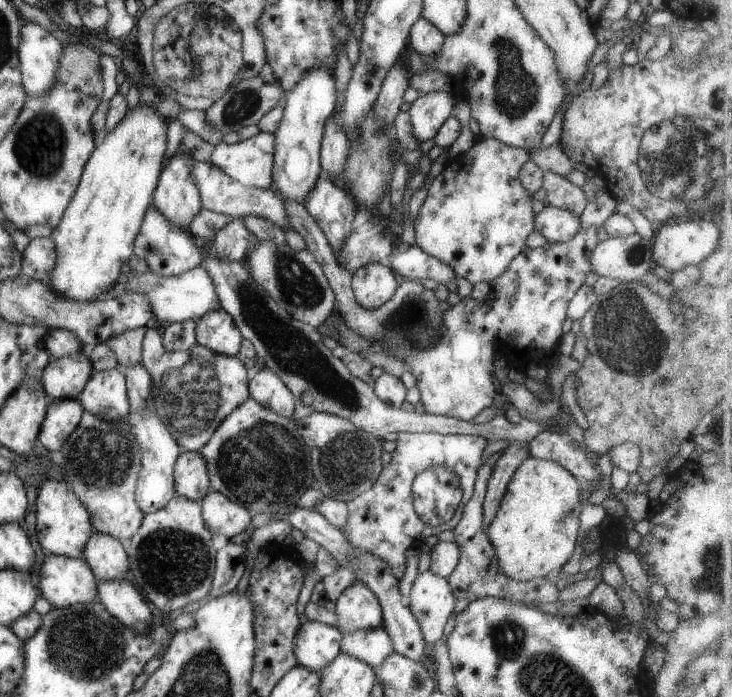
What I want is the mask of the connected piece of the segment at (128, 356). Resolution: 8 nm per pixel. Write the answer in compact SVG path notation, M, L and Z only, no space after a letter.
M140 327L110 337L104 342L116 353L120 368L132 367L142 362L146 331L147 327Z

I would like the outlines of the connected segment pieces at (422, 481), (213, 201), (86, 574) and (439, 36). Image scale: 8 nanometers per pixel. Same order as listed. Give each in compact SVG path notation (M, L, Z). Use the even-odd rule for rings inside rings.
M434 464L414 477L413 507L420 520L440 527L458 511L463 492L459 478L443 464Z
M198 161L194 163L192 174L196 179L204 209L227 214L234 219L240 219L244 215L258 215L273 222L282 230L286 225L289 226L289 218L283 207L283 202L274 190L246 186L232 179L218 167Z
M47 554L40 568L42 599L53 607L64 609L76 603L87 603L97 600L98 579L84 559L62 555Z
M422 16L410 27L408 46L424 57L438 55L444 41L444 34Z

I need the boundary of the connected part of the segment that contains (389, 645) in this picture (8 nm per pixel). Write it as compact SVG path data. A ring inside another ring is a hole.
M382 626L346 633L341 640L341 652L370 666L380 666L395 648L388 631Z

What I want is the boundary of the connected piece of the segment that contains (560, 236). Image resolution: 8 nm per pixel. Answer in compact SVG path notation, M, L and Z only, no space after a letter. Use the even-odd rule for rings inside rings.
M549 204L534 219L535 230L540 232L548 242L559 243L570 240L580 226L580 215L551 207Z

